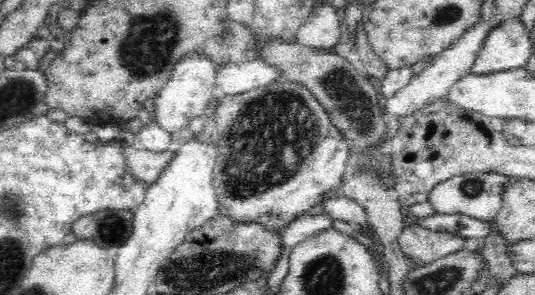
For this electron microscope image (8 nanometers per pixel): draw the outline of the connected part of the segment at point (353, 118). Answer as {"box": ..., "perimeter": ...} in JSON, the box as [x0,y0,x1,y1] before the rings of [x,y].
{"box":[261,44,395,193],"perimeter":[[[270,44],[263,49],[261,59],[284,72],[290,83],[302,84],[318,100],[330,117],[333,127],[348,147],[346,165],[348,173],[359,173],[375,181],[388,193],[394,193],[395,162],[391,154],[386,124],[388,117],[378,103],[378,95],[366,76],[360,75],[347,61],[330,49],[311,48],[302,44]]]}

